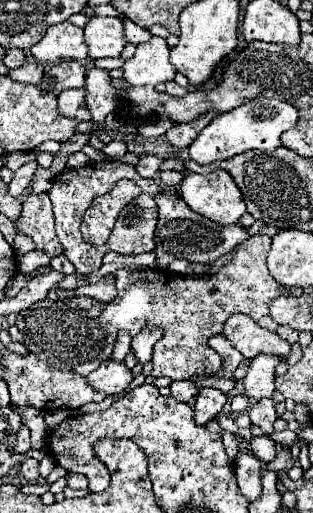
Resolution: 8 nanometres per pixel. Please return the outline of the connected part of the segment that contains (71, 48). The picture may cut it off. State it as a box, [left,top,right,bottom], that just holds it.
[32,22,88,64]

